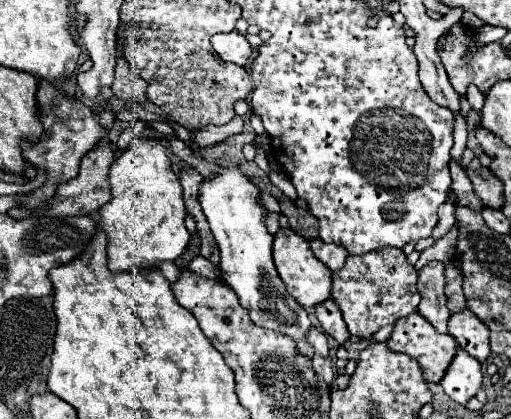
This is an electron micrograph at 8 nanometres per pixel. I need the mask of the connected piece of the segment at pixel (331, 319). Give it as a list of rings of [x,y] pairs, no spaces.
[[[327,300],[319,306],[315,306],[315,314],[317,314],[317,320],[319,320],[323,332],[329,334],[331,338],[335,338],[339,344],[343,344],[351,336],[347,330],[347,324],[343,322],[341,310],[335,306],[333,300]]]

